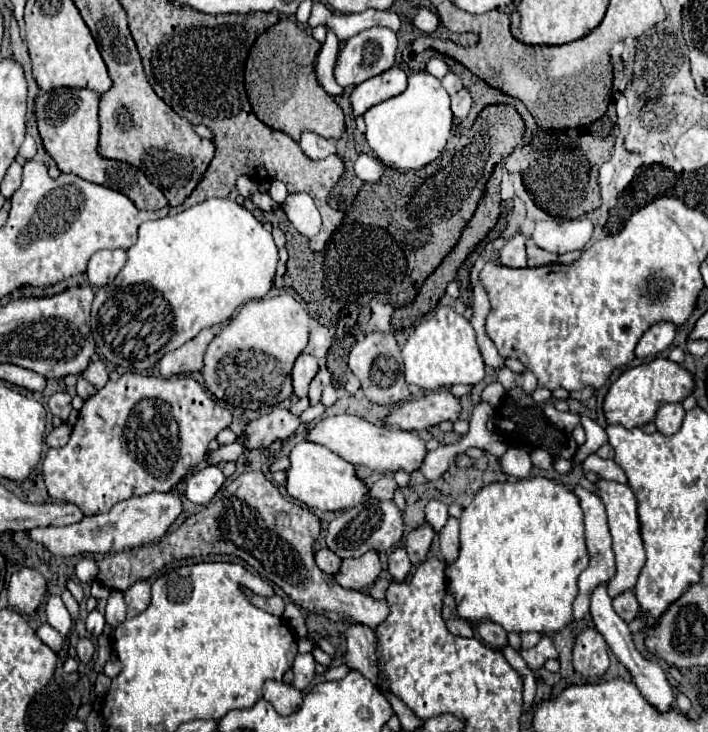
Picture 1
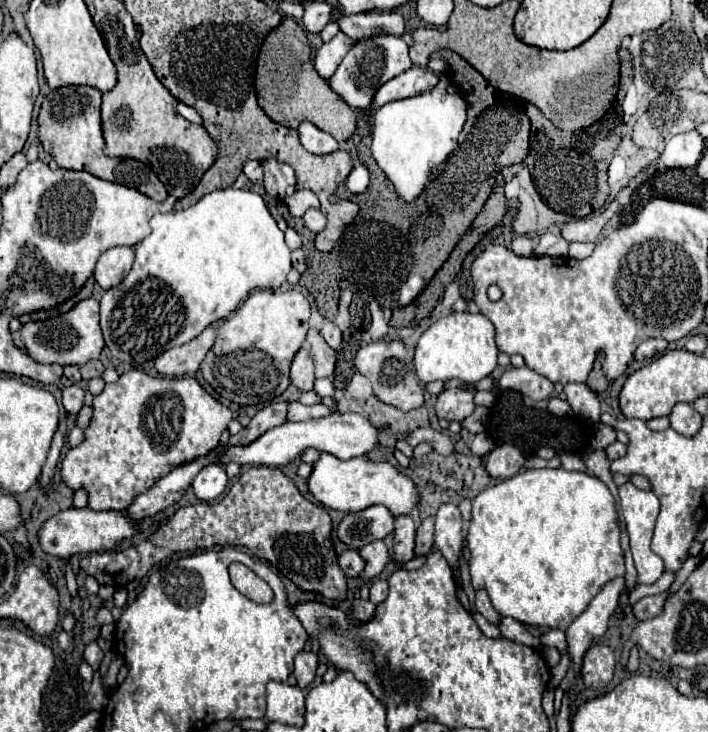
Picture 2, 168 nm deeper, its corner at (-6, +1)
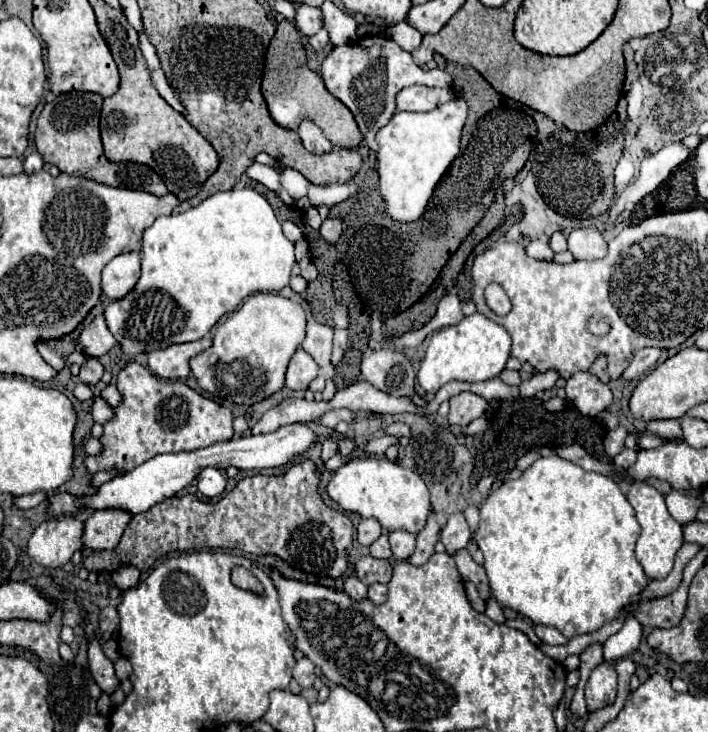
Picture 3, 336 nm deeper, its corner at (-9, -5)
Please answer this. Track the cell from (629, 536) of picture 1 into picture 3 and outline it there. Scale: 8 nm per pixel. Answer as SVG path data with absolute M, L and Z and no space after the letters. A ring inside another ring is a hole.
M634 482L630 486L628 492L628 500L636 510L636 518L642 526L642 534L636 542L636 558L642 564L644 572L652 578L652 580L662 580L670 574L672 566L674 566L674 556L678 552L678 548L682 546L684 538L682 538L682 526L670 516L666 502L664 502L664 494L660 494L654 486L650 486L648 482Z

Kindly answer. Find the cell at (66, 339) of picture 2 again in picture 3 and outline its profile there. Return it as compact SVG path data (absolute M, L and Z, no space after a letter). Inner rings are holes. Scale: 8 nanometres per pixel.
M96 316L80 334L80 346L82 350L92 356L98 358L102 354L106 354L108 350L112 350L116 346L116 338L112 336L112 332L108 330L106 322L102 316Z

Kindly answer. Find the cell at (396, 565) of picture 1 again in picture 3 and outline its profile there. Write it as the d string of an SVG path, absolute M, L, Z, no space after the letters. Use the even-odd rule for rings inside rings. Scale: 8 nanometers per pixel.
M402 530L390 532L390 550L396 560L406 560L414 552L414 546L416 546L414 534L408 534Z

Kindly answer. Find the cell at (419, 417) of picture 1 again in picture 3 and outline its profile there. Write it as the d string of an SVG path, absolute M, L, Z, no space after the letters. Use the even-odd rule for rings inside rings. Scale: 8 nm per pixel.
M460 392L450 398L448 422L454 426L466 426L474 418L482 416L486 408L488 408L488 402L482 396L474 394L474 392Z

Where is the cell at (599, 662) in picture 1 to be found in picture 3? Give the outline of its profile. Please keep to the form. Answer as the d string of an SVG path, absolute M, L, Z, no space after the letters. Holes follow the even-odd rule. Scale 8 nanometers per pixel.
M602 662L594 668L586 684L586 704L588 712L610 706L616 700L616 670L612 664Z

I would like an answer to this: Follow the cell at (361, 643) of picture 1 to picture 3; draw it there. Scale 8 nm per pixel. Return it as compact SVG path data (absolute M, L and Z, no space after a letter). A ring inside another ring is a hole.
M346 576L344 578L344 592L348 592L354 600L362 600L366 598L366 584L360 582L358 576Z

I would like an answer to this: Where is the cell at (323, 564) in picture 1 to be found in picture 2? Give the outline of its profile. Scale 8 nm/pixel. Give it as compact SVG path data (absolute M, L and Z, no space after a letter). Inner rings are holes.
M355 550L341 552L339 558L337 558L337 562L339 562L339 568L345 572L347 578L357 578L359 576L359 564L361 564L361 570L365 566L363 560L359 562L359 552L355 552Z

